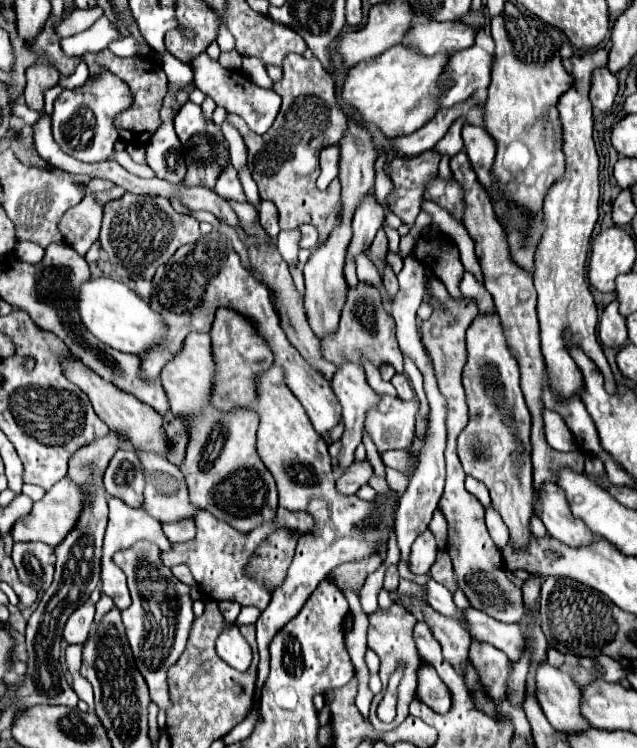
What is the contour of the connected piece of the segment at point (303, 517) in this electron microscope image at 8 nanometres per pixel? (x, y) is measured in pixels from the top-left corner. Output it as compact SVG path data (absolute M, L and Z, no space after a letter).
M277 508L275 518L271 522L265 522L247 534L217 520L213 514L209 514L205 510L197 512L195 526L197 526L197 536L193 540L175 543L170 552L161 554L163 564L167 568L171 568L175 564L187 564L191 568L191 574L197 580L197 586L213 600L235 600L241 606L255 605L260 611L268 606L272 595L265 584L251 578L245 571L247 564L253 558L253 552L257 550L257 544L265 542L265 538L269 538L279 528L287 528L287 530L299 532L299 534L315 532L315 520L313 520L313 516L309 516L309 512L289 512L287 508Z

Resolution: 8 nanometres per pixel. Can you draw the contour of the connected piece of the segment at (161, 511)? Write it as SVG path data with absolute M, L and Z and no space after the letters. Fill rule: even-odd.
M137 452L137 458L141 460L141 466L145 470L145 492L143 492L143 510L149 512L149 516L157 518L159 522L171 522L181 518L193 518L197 508L189 504L187 496L187 484L177 466L167 462L163 456L157 456L155 452Z

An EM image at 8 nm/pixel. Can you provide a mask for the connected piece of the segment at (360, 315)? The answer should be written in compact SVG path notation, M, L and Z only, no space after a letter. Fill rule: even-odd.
M361 282L357 288L349 288L349 296L347 296L347 304L341 314L339 328L335 334L321 338L321 354L325 356L325 360L329 360L335 366L341 364L343 356L349 360L355 360L355 362L361 362L359 356L365 356L375 366L391 364L391 366L395 366L397 373L403 372L403 356L401 356L397 340L395 340L395 322L383 308L377 288L361 284Z

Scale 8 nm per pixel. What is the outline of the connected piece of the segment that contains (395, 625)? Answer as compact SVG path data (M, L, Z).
M397 602L389 608L377 608L373 614L369 614L369 630L367 630L367 644L369 648L373 648L377 652L377 656L381 658L381 668L379 668L379 676L381 680L389 680L389 674L395 672L399 666L403 666L403 678L401 678L401 684L399 684L399 698L397 698L397 716L391 724L385 724L377 718L375 714L375 704L373 702L373 708L371 708L371 724L375 730L379 732L385 732L385 730L393 730L397 728L407 716L409 716L409 704L413 700L413 692L415 692L415 672L419 667L419 656L417 656L417 648L415 648L415 642L413 642L413 626L417 624L415 616L409 614L405 608L401 608Z

